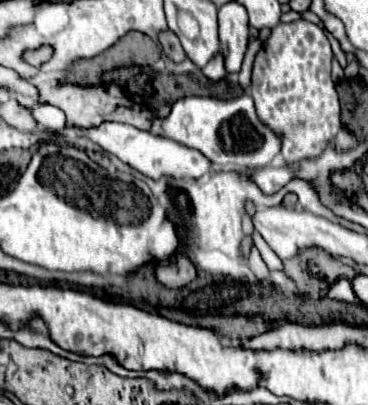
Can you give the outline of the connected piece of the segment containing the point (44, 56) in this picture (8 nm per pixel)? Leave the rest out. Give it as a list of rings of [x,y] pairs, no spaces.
[[[41,46],[39,50],[35,50],[35,52],[25,52],[25,60],[29,62],[29,64],[33,64],[33,66],[41,66],[45,60],[49,60],[49,54],[51,54],[53,50],[49,50],[49,46]]]

